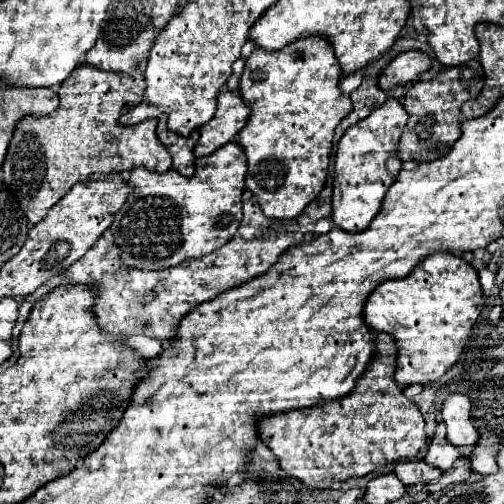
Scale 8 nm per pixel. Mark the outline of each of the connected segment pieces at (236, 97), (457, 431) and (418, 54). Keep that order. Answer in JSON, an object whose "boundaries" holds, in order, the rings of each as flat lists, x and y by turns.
{"boundaries":[[[222,90,218,96,218,110,210,122,200,128,200,140,194,148,196,158,206,156,220,146,232,142,236,134,244,128,248,120,248,104,242,100,240,94,230,90]],[[450,394,442,404,442,420,446,422,446,440,454,446,474,446,478,432,470,420,470,400,464,394]],[[408,50,398,54,380,74,378,86,382,90,390,90,400,84,416,82,422,72,430,68,430,56,422,50]]]}

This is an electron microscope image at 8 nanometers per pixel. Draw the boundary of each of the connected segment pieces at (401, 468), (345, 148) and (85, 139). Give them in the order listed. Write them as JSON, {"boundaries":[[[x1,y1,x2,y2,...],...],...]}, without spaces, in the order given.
{"boundaries":[[[408,460,408,462,400,462,394,468,394,474,406,484,418,484,418,482,430,482,436,480,438,476,442,476,442,470,432,468,430,464,424,464,422,460]],[[394,98,370,112,368,118,350,126,336,148,336,176,332,194,332,220,340,230,362,232,380,212,380,204,388,188,394,184,402,162,396,156,400,134,406,126,408,114]],[[80,64,74,70,74,76,60,84,58,96,60,106,50,116,24,116,18,120,14,128,14,136,10,140,6,160,2,164,4,182,14,190,22,210,26,212,32,224,38,224,48,210,80,180,102,180,112,172,130,172,138,166,148,166,154,172,166,172,172,166,172,158,166,152,166,146,156,136,158,120,144,120,134,128,126,128,118,124,118,118,138,106,142,102,146,90,144,72,134,72,134,76,118,76,116,72,98,72,98,68,90,68,90,64]]]}

